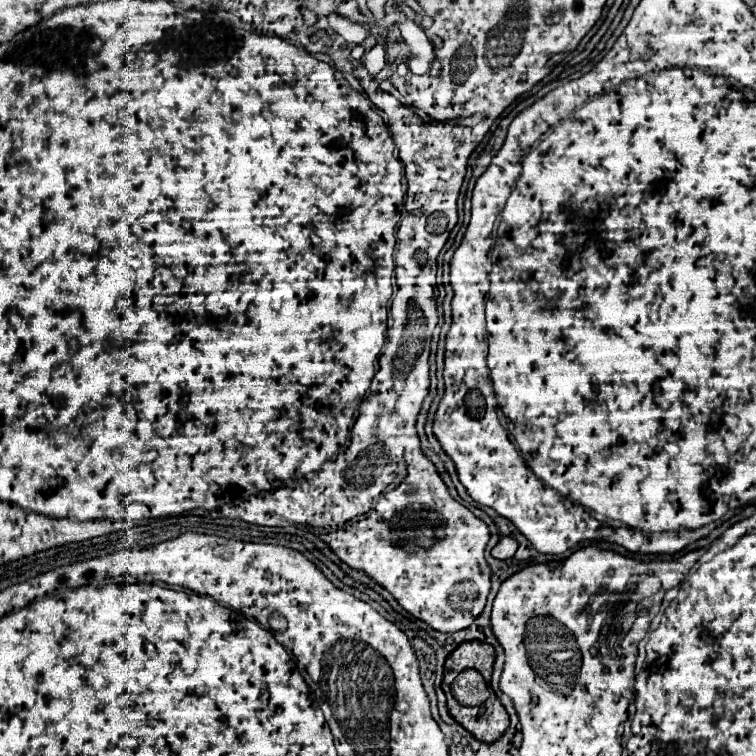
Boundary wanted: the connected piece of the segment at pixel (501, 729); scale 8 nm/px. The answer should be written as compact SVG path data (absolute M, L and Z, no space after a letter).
M446 688L446 698L448 698L450 716L458 724L462 724L476 740L492 744L498 738L502 738L502 734L508 730L510 720L500 700L488 700L482 706L464 708L456 704L456 700L452 700L452 694L448 692L448 688Z

